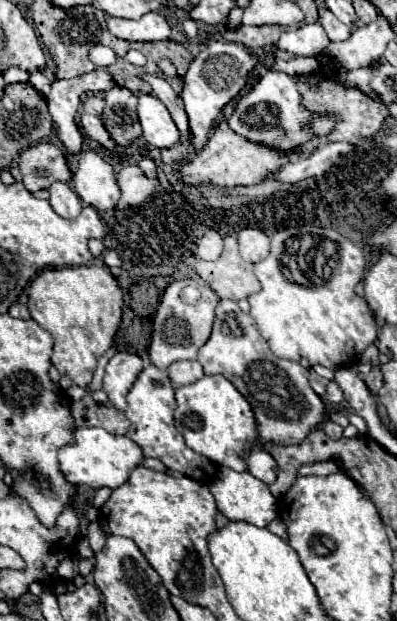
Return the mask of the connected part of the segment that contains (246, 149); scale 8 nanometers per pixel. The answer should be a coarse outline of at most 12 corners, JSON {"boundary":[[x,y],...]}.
{"boundary":[[222,121],[186,185],[256,185],[288,161]]}

